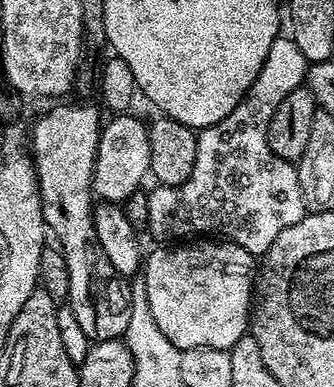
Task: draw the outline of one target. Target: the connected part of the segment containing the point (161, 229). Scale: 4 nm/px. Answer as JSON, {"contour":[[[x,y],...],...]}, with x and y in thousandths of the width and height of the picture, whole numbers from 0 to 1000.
{"contour":[[[832,88],[823,109],[811,109],[811,129],[799,129],[799,150],[787,150],[787,181],[775,181],[775,191],[763,202],[763,212],[751,212],[751,222],[740,233],[740,243],[728,243],[728,253],[716,264],[716,274],[704,274],[704,284],[692,284],[692,295],[680,295],[680,305],[668,305],[668,315],[635,320],[590,341],[590,395],[584,398],[584,439],[572,439],[572,460],[560,460],[560,470],[548,470],[548,481],[533,486],[461,483],[461,496],[443,499],[446,512],[446,587],[443,607],[452,605],[470,618],[470,625],[530,625],[545,615],[566,615],[575,599],[629,599],[629,612],[671,615],[683,628],[713,630],[719,641],[737,641],[763,667],[778,664],[811,636],[811,625],[823,625],[823,615],[835,615],[835,605],[847,594],[859,594],[859,584],[883,584],[883,574],[895,574],[919,556],[919,540],[901,494],[895,491],[895,450],[889,447],[889,426],[874,413],[850,413],[835,408],[814,388],[799,367],[799,336],[811,315],[811,295],[823,295],[823,284],[835,274],[835,264],[847,264],[847,253],[859,253],[859,243],[871,233],[904,225],[913,207],[913,183],[925,178],[925,158],[907,150],[907,137],[895,132],[895,119],[883,119],[874,90]]]}

